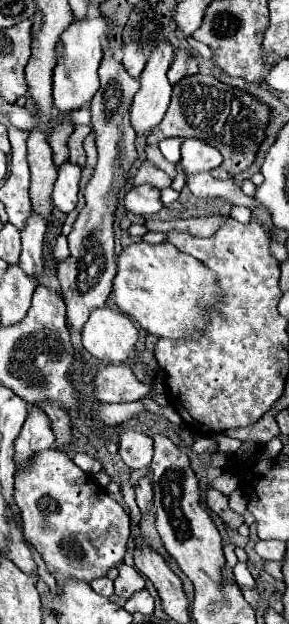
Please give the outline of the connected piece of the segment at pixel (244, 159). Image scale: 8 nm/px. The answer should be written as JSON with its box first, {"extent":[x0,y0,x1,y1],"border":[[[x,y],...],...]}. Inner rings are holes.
{"extent":[148,75,270,179],"border":[[[188,75],[180,79],[172,89],[172,99],[168,105],[168,113],[164,115],[164,121],[152,133],[148,135],[148,143],[158,145],[158,141],[166,137],[198,137],[210,145],[214,145],[222,157],[224,163],[220,165],[222,173],[216,173],[218,179],[234,177],[240,171],[248,169],[256,157],[256,151],[260,143],[264,141],[264,129],[268,123],[270,109],[262,101],[254,99],[246,91],[234,89],[222,81],[218,81],[214,75]]]}

